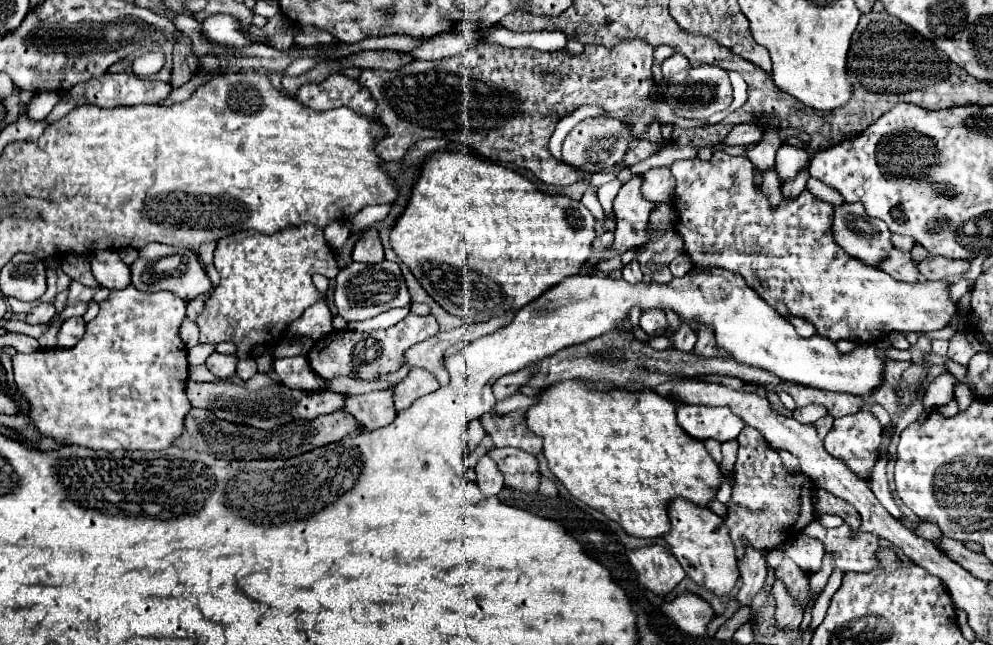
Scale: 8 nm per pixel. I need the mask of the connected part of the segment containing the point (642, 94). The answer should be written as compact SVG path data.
M480 38L476 48L462 56L422 62L414 60L398 70L362 70L358 82L370 90L376 100L376 116L388 128L388 138L376 146L376 152L386 160L400 160L420 140L446 138L448 142L462 142L474 148L480 156L498 164L516 164L534 172L534 176L552 186L570 186L582 180L580 170L556 160L548 148L548 140L566 112L576 110L582 104L600 104L606 112L614 114L622 108L632 108L634 114L642 114L646 106L658 104L654 98L656 82L652 76L652 52L654 48L640 40L624 40L614 48L586 44L582 54L570 54L566 50L540 52L534 48L506 48Z

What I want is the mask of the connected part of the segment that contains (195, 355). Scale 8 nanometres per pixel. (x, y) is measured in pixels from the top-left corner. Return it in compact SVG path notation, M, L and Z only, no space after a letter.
M199 344L188 350L190 366L203 365L208 356L215 352L216 344Z

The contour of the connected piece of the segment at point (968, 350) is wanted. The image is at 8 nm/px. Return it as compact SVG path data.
M956 334L950 340L950 350L948 350L948 358L952 358L954 362L966 366L970 362L970 358L974 356L974 350L966 338L966 334Z

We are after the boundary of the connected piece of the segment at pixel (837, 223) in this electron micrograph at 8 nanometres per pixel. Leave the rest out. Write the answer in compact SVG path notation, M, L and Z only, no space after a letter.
M840 204L834 208L832 220L832 236L838 246L842 246L850 256L862 260L864 264L878 266L882 256L890 252L890 230L888 226L870 216L860 216L864 206L856 204Z

